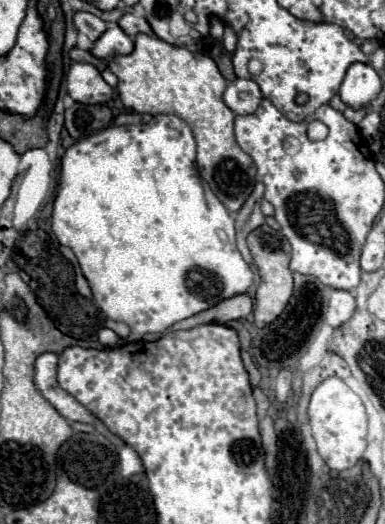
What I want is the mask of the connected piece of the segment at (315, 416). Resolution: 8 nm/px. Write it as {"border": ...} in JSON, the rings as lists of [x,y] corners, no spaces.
{"border":[[[338,377],[324,379],[312,393],[308,403],[308,421],[312,427],[312,437],[318,445],[318,453],[330,469],[344,471],[354,467],[366,449],[368,419],[362,399]]]}

